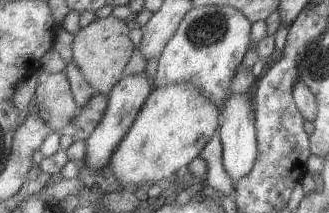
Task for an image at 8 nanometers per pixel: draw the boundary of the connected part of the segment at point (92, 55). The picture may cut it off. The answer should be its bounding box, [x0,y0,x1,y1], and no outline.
[71,16,133,95]

